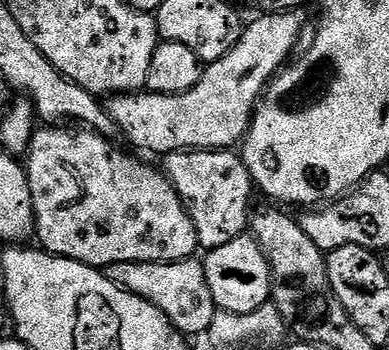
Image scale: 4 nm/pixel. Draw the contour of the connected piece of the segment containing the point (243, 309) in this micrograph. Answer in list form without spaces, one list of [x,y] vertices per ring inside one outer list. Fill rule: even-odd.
[[[243,234],[224,242],[224,246],[211,248],[205,253],[202,265],[208,278],[208,290],[212,290],[214,304],[219,310],[232,314],[252,314],[271,299],[270,263],[253,235]]]

